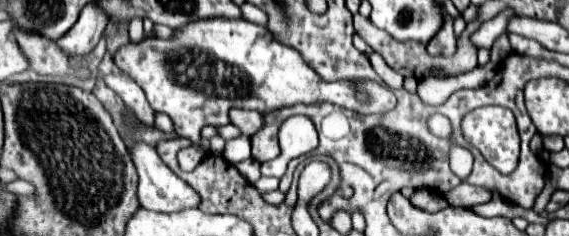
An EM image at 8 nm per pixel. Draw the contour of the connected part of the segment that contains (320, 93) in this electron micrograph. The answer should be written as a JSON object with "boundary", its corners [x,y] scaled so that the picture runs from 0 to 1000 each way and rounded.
{"boundary":[[[364,81],[329,106],[325,123],[308,131],[308,157],[297,174],[286,165],[255,165],[237,191],[227,182],[213,199],[202,233],[202,267],[213,301],[220,301],[230,335],[244,352],[255,386],[262,445],[276,479],[293,479],[304,504],[308,555],[315,581],[325,581],[339,606],[343,640],[350,640],[350,564],[360,530],[399,530],[402,470],[409,453],[431,470],[452,470],[459,487],[476,479],[483,462],[511,453],[522,436],[550,445],[550,436],[585,436],[603,462],[617,462],[627,479],[627,419],[610,343],[575,352],[568,343],[529,242],[529,225],[515,199],[490,182],[469,114],[438,97],[431,81]]]}

